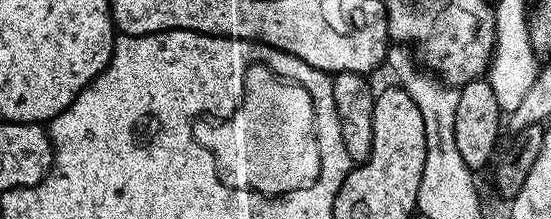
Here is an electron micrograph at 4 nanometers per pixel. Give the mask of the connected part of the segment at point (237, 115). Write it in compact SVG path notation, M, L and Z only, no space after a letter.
M254 64L246 72L246 80L244 81L244 98L240 105L232 114L232 117L225 118L220 121L212 120L197 120L192 123L193 135L198 136L200 149L208 150L216 161L216 169L225 186L234 188L235 190L254 190L258 194L285 194L286 192L294 192L298 188L306 188L313 186L316 182L316 177L320 171L320 153L318 152L318 140L316 139L316 119L318 111L312 107L312 98L308 95L308 90L304 86L299 86L296 82L287 82L284 78L279 78L274 71L268 66L260 66L261 64Z

